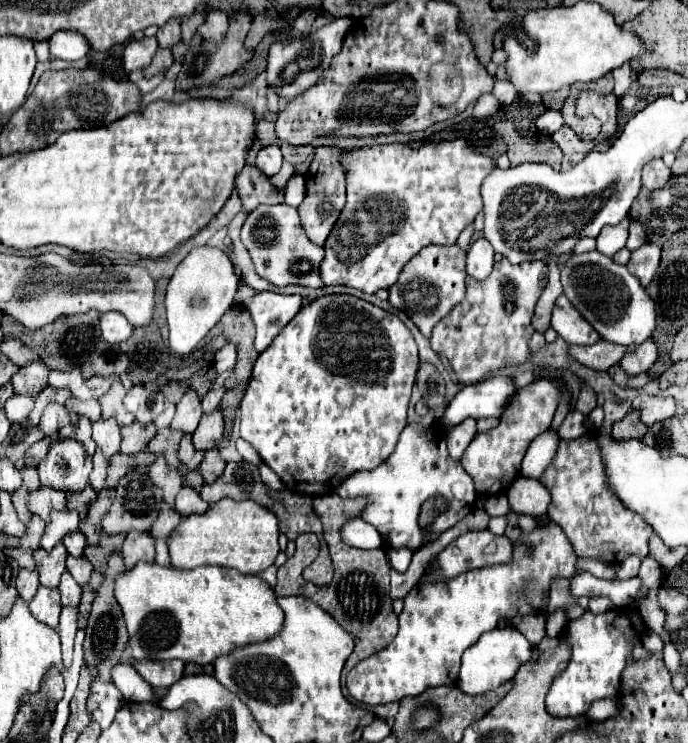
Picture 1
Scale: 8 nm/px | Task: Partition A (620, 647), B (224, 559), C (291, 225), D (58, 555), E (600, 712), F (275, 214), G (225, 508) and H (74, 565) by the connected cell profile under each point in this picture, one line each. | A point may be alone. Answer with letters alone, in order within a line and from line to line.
A
B G
C F
D
E
H

